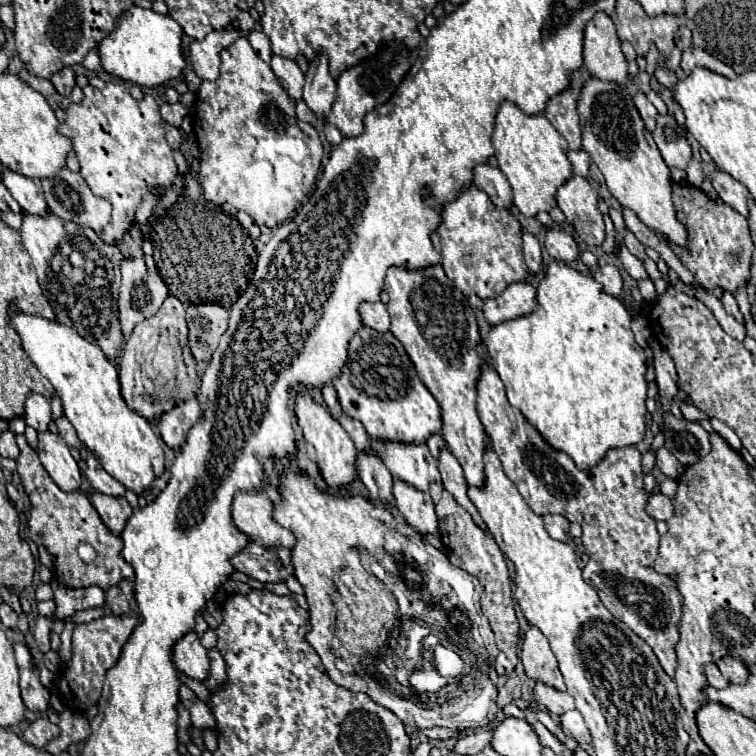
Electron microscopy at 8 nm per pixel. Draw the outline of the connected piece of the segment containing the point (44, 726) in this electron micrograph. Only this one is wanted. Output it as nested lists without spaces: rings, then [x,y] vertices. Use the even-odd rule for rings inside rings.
[[[37,718],[25,732],[23,732],[23,740],[37,746],[37,748],[43,748],[49,740],[57,738],[59,736],[59,726],[49,722],[47,718]]]

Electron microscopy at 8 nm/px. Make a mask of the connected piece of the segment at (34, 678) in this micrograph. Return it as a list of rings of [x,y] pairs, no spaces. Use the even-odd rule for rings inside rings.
[[[21,668],[21,696],[29,710],[47,712],[49,710],[49,690],[39,682],[39,674],[35,670]]]

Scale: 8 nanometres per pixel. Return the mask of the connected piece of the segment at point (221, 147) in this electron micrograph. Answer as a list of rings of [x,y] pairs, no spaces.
[[[237,38],[221,52],[221,76],[217,80],[201,82],[201,88],[197,90],[193,130],[201,146],[199,182],[203,186],[203,196],[209,202],[227,202],[237,210],[247,212],[255,224],[275,228],[291,218],[297,208],[311,196],[323,156],[319,136],[309,124],[303,124],[303,130],[299,128],[295,102],[281,88],[271,66],[255,54],[247,38]]]

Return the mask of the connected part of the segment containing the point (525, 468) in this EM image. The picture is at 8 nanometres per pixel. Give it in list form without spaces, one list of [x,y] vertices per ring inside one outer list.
[[[483,366],[477,394],[477,412],[489,436],[489,446],[499,456],[505,474],[519,488],[527,506],[539,516],[561,514],[581,524],[581,540],[590,558],[582,569],[584,580],[590,585],[597,584],[605,582],[609,574],[617,578],[617,586],[623,582],[621,588],[597,588],[595,585],[593,588],[599,592],[607,610],[653,648],[663,670],[673,678],[683,598],[671,576],[653,570],[659,552],[659,532],[655,528],[657,522],[645,512],[649,494],[643,488],[641,452],[635,446],[613,448],[597,466],[579,470],[567,454],[551,448],[519,412],[511,410],[505,386],[493,368]]]

